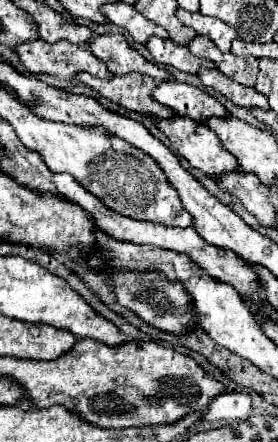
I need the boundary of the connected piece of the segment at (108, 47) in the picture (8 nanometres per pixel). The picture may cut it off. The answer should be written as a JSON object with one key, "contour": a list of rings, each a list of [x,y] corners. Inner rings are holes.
{"contour":[[[114,33],[114,35],[98,35],[94,37],[90,43],[90,51],[102,59],[106,63],[106,67],[114,73],[114,75],[122,75],[122,73],[144,73],[150,75],[156,81],[168,81],[170,73],[162,67],[158,67],[156,63],[146,61],[134,47],[130,47],[124,39],[124,35]]]}

